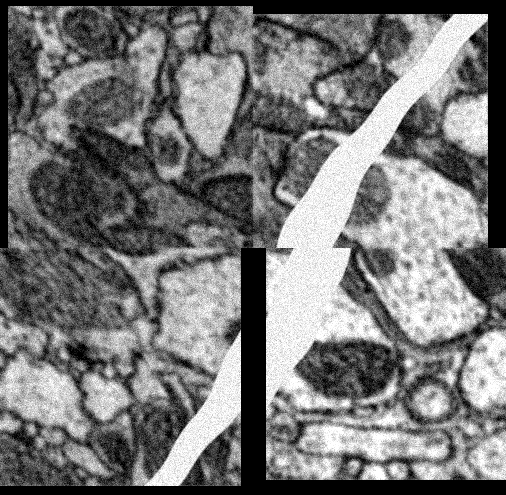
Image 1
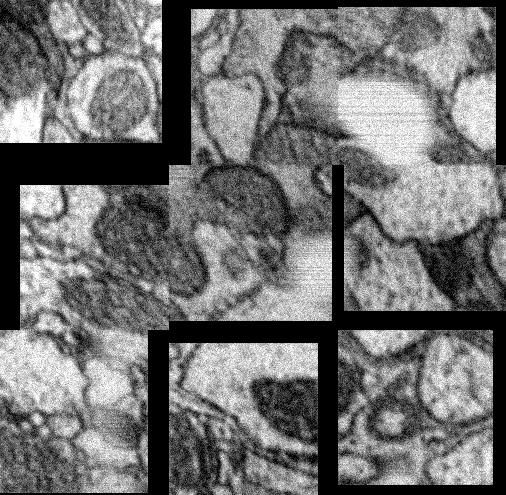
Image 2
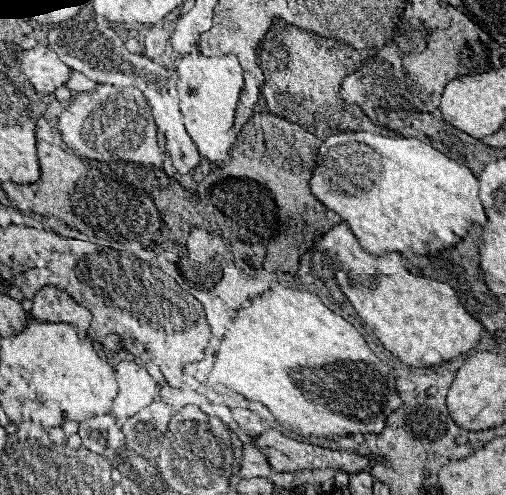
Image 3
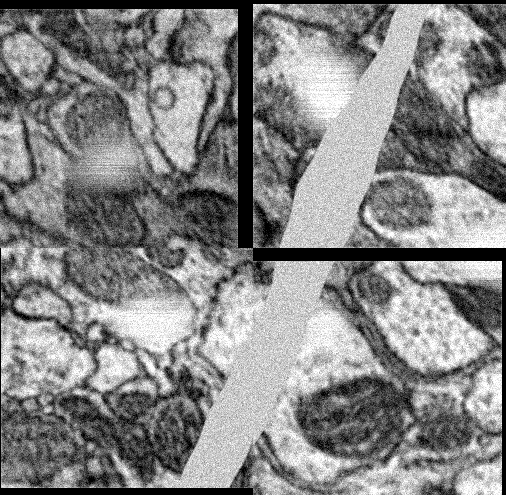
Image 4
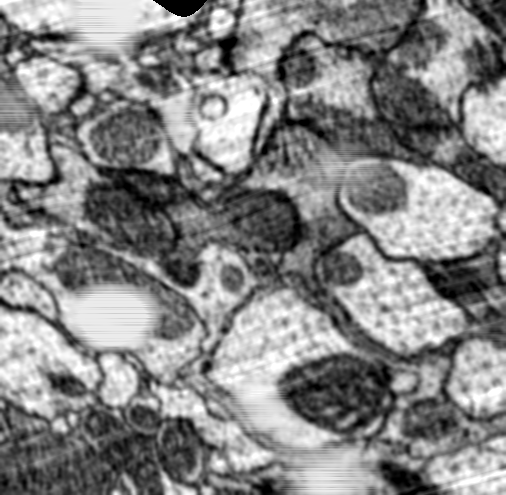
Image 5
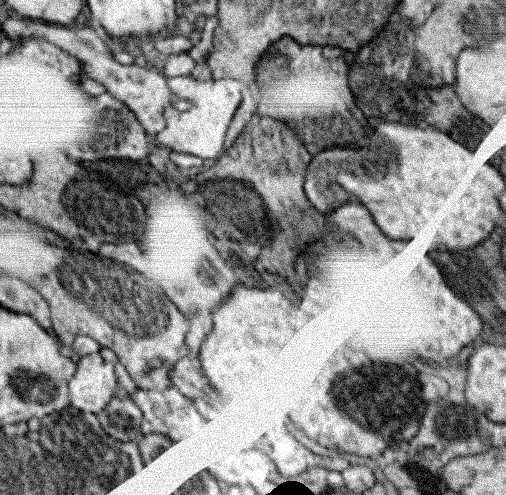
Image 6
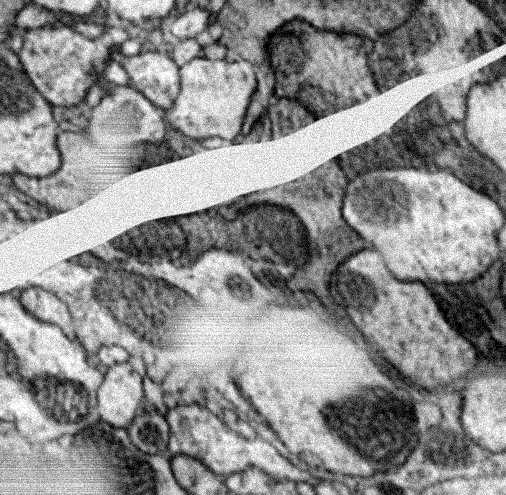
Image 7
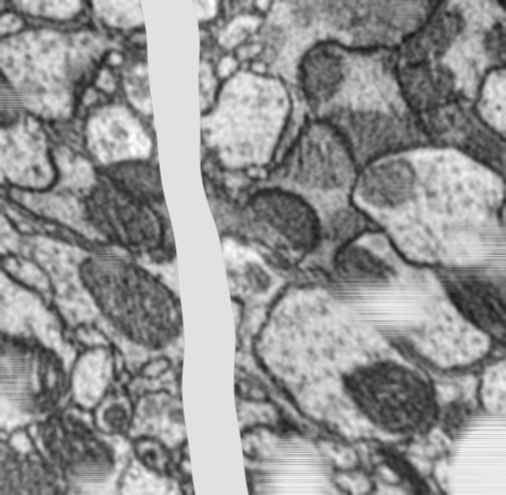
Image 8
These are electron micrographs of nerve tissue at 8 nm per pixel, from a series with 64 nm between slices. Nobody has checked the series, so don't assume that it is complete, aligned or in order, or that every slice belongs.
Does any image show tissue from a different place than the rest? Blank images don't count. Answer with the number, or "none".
none

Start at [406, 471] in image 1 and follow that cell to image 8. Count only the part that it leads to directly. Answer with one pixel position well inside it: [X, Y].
[357, 482]

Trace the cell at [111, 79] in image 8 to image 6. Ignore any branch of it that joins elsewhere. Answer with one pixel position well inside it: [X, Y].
[93, 88]

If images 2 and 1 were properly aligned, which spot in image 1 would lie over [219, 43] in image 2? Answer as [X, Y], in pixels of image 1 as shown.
[200, 15]

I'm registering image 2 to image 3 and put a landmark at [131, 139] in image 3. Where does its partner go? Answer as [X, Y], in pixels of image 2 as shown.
[134, 118]

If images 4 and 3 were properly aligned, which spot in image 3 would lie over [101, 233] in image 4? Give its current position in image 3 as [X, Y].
[112, 225]

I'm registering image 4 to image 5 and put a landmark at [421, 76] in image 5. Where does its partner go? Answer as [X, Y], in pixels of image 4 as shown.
[423, 80]

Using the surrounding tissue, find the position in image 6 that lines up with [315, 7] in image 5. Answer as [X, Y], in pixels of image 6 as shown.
[292, 7]

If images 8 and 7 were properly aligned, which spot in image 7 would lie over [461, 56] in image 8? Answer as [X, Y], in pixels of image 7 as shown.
[441, 63]

